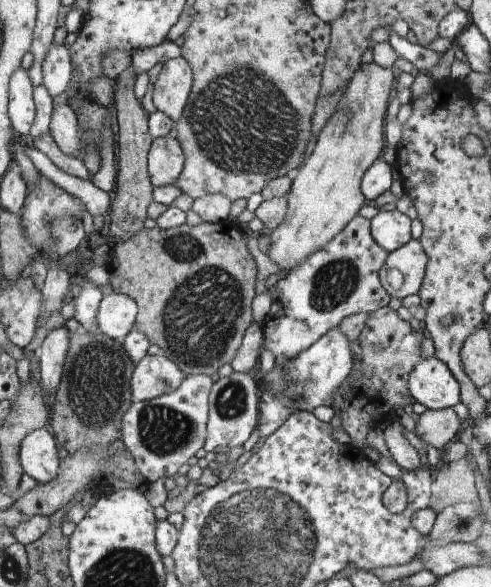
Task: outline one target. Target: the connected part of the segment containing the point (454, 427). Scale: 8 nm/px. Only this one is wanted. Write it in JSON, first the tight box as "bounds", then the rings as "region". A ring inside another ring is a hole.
{"bounds":[415,408,460,450],"region":[[[452,408],[427,409],[420,414],[415,424],[415,432],[426,444],[444,450],[444,444],[450,442],[460,430],[460,417]]]}

